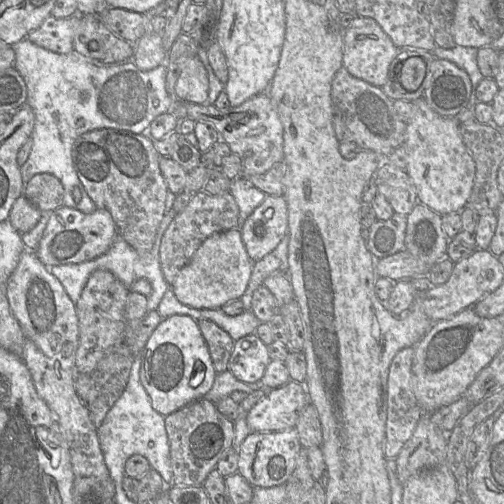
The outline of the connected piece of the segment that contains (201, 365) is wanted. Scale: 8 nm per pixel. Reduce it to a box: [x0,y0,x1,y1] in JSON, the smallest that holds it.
[140,315,217,416]

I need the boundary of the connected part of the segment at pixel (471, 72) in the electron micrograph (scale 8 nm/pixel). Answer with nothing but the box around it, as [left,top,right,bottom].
[432,45,483,110]

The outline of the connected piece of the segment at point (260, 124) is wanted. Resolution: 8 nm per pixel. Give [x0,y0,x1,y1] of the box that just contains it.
[185,92,283,177]

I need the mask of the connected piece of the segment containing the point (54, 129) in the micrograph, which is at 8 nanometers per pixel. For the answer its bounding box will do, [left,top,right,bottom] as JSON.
[11,38,174,214]

